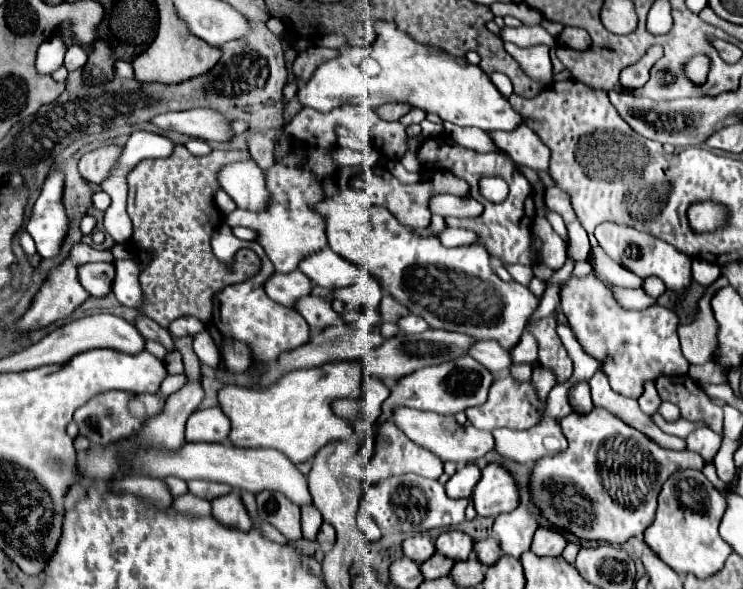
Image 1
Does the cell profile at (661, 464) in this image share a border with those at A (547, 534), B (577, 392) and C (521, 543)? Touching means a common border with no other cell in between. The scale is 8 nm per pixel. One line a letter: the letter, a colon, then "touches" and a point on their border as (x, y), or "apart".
A: touches (557, 528)
B: touches (583, 413)
C: touches (537, 507)

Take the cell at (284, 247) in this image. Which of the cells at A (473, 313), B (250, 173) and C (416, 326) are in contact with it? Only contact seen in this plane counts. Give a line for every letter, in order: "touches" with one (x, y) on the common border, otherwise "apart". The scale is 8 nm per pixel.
A: touches (323, 220)
B: touches (268, 201)
C: apart

